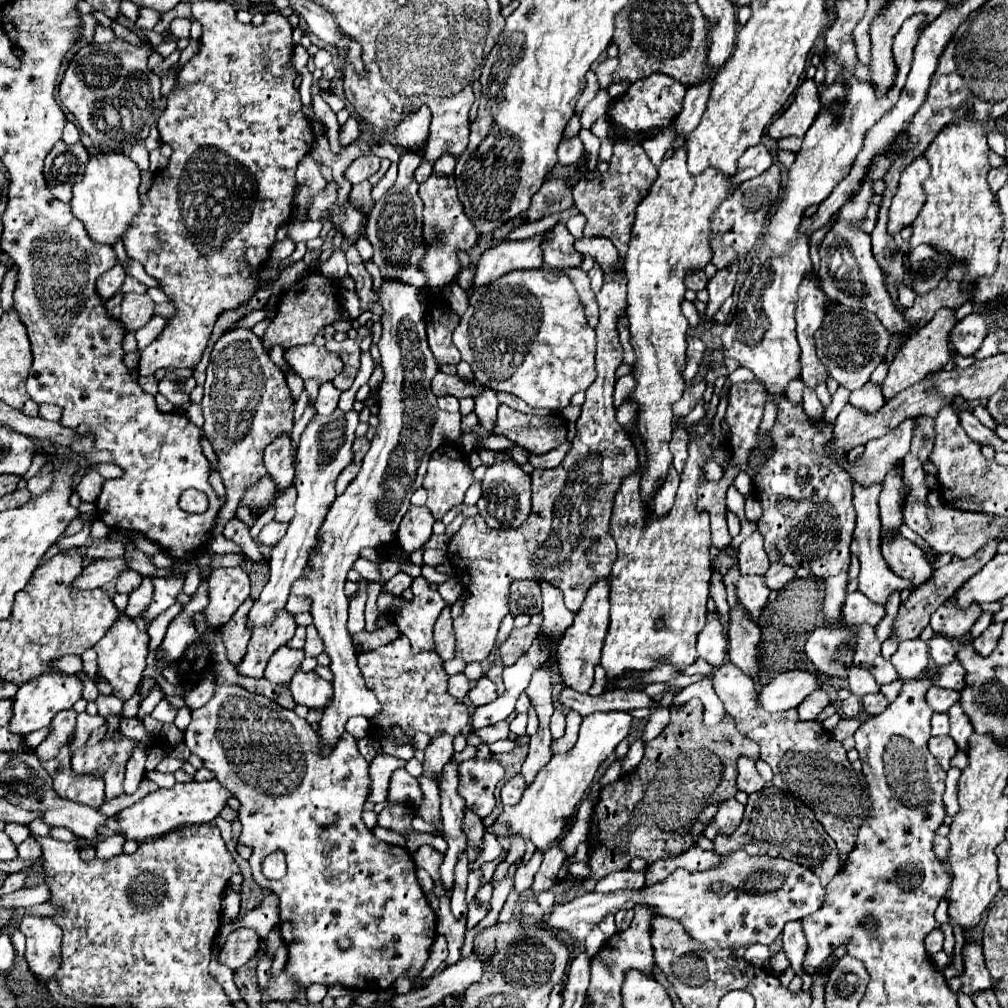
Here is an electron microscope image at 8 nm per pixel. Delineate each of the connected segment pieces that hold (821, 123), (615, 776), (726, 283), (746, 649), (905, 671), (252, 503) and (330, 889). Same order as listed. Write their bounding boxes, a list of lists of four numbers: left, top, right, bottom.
[[722,13,928,395],[599,757,624,789],[704,261,738,323],[728,603,760,673],[890,639,928,681],[242,477,274,511],[184,683,436,999]]

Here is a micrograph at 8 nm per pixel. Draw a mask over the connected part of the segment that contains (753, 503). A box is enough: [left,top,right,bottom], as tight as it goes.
[745,497,762,522]

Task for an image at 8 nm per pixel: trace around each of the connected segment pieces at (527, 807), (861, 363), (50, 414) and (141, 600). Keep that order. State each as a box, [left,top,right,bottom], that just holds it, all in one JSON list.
[[494,711,634,851],[814,301,890,391],[40,405,62,421],[124,575,154,621]]

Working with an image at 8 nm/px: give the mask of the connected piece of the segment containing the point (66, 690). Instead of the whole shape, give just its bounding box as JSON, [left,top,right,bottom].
[10,675,82,735]

